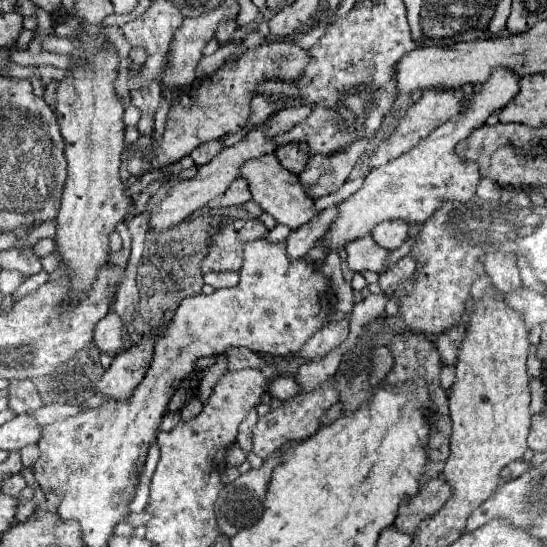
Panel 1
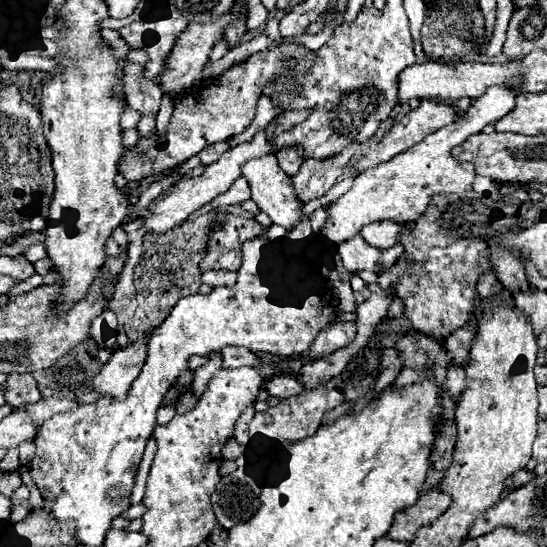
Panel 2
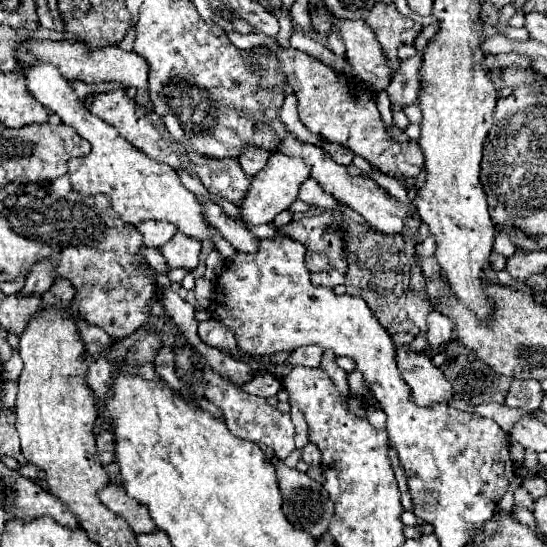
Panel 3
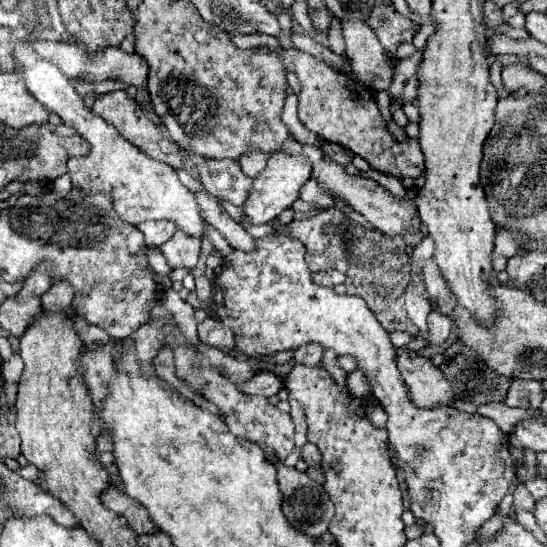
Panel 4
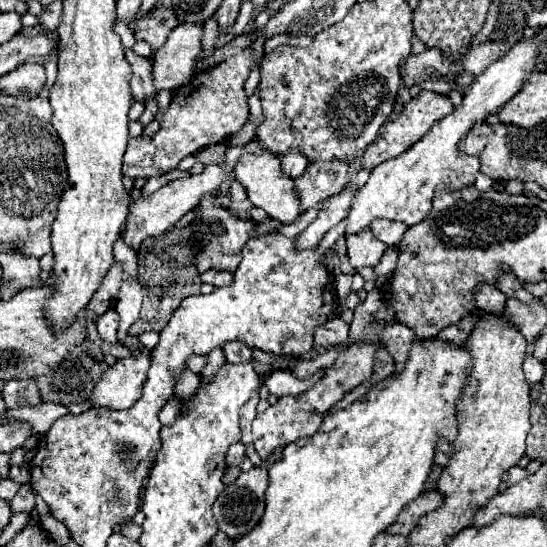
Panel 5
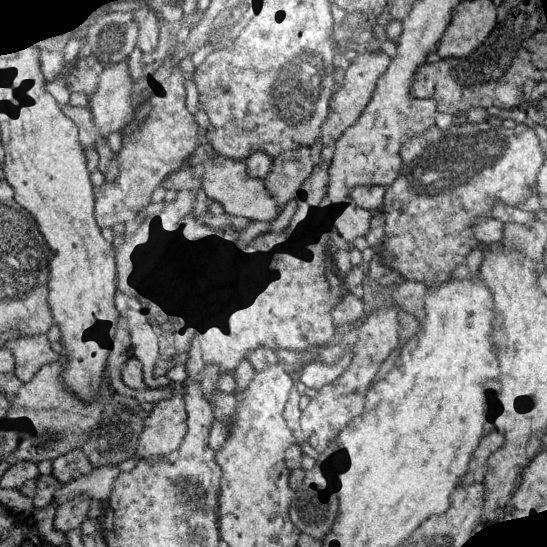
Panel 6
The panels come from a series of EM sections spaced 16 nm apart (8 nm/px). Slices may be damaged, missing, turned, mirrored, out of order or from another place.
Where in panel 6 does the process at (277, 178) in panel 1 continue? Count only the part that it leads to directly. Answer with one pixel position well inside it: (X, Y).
(227, 181)

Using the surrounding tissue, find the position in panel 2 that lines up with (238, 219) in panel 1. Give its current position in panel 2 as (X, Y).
(239, 217)

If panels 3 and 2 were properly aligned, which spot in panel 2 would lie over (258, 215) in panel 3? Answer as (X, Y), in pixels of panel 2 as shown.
(282, 216)

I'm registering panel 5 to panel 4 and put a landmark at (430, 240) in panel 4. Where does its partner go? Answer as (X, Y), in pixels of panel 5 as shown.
(116, 240)

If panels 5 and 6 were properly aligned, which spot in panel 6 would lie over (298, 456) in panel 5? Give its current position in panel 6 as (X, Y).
(354, 439)

